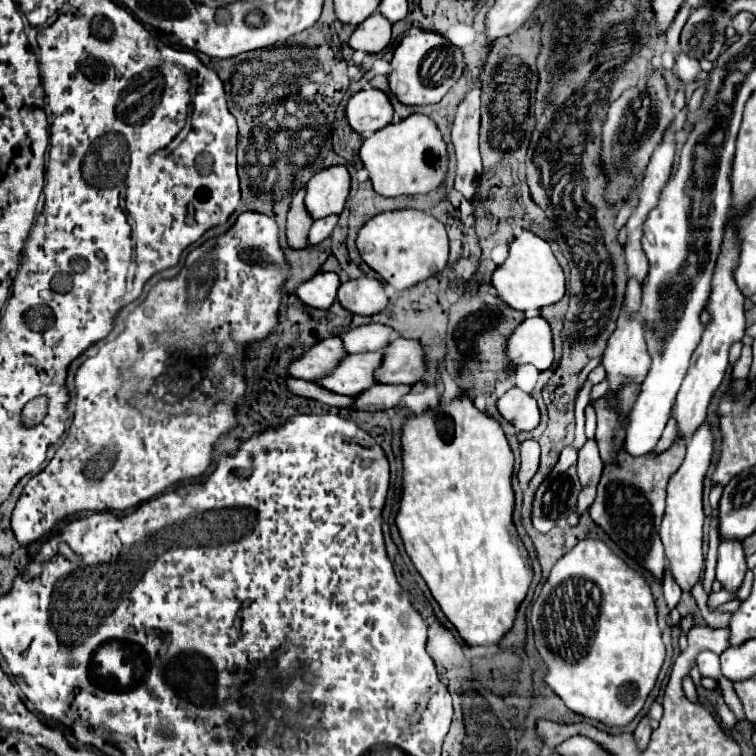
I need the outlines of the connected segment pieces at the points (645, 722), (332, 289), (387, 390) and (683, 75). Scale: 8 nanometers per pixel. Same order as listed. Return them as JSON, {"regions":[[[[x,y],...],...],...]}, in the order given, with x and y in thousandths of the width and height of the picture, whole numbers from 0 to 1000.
{"regions":[[[[854,946],[854,948],[844,956],[844,962],[841,962],[841,967],[839,967],[839,975],[841,975],[841,983],[844,983],[844,988],[847,988],[847,991],[852,991],[852,988],[857,985],[860,970],[862,970],[862,962],[860,962],[860,948]]],[[[421,361],[397,377],[392,382],[392,390],[410,406],[437,409],[437,403],[444,398],[447,380],[450,366],[444,361]]],[[[500,507],[471,525],[468,541],[476,544],[511,544],[516,538],[524,538],[529,528],[545,515],[545,509],[508,509]]],[[[899,73],[899,75],[897,75],[894,91],[897,91],[899,104],[907,107],[907,110],[918,110],[918,107],[923,104],[926,94],[929,94],[929,91],[926,91],[926,83],[923,83],[921,78],[910,75],[910,73]]]]}

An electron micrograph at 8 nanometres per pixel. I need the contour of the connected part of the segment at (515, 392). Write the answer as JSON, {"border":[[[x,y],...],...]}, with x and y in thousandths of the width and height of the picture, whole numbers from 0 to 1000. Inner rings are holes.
{"border":[[[685,512],[672,515],[659,528],[659,544],[672,560],[680,562],[685,573],[704,570],[714,560],[714,541],[709,536],[709,528]]]}

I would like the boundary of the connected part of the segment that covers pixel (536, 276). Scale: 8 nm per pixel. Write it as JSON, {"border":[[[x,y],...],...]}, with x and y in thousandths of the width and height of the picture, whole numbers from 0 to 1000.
{"border":[[[701,306],[683,308],[680,319],[675,321],[672,343],[651,364],[651,377],[661,388],[661,396],[685,411],[717,409],[738,401],[749,388],[749,366],[728,324]]]}

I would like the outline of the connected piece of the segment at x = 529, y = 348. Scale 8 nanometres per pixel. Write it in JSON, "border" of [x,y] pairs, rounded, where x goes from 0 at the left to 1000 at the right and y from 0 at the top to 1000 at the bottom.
{"border":[[[709,417],[701,422],[693,422],[690,430],[675,443],[669,467],[675,472],[675,480],[704,480],[714,491],[725,488],[733,478],[733,451],[730,451],[730,435],[728,427]]]}

